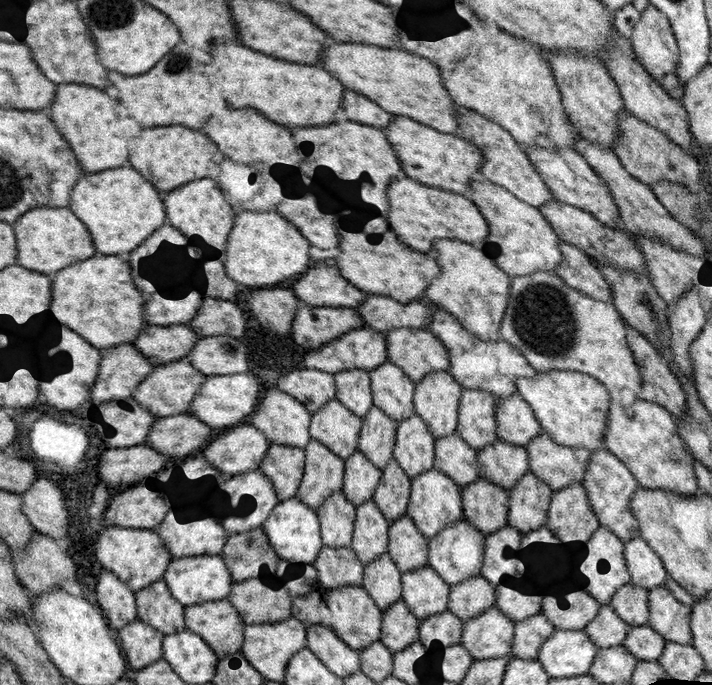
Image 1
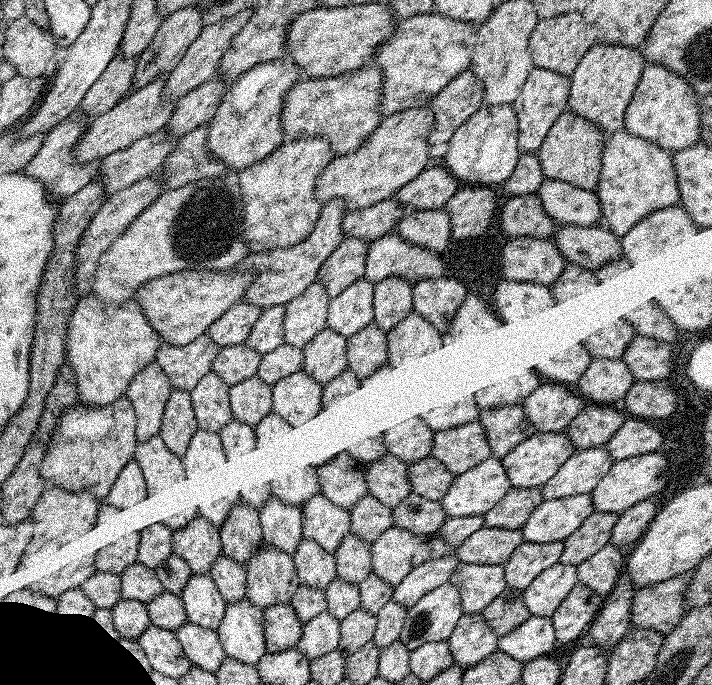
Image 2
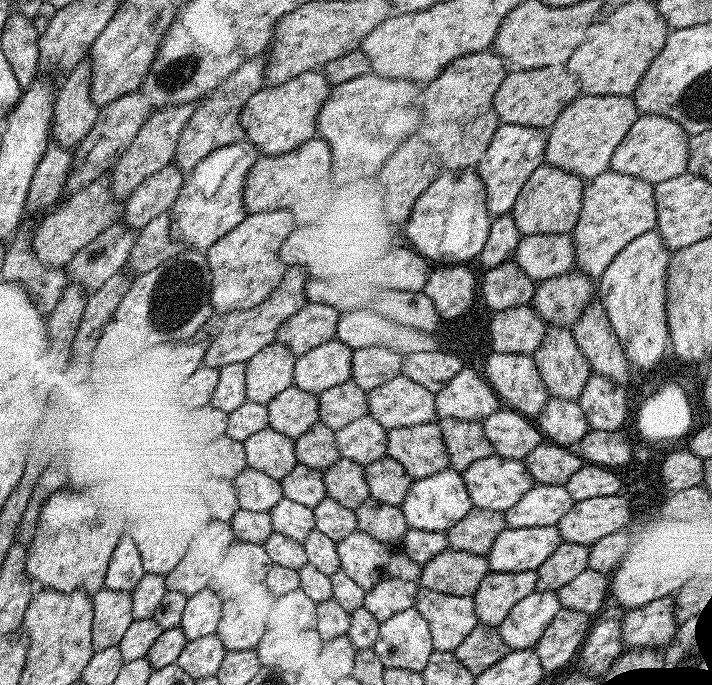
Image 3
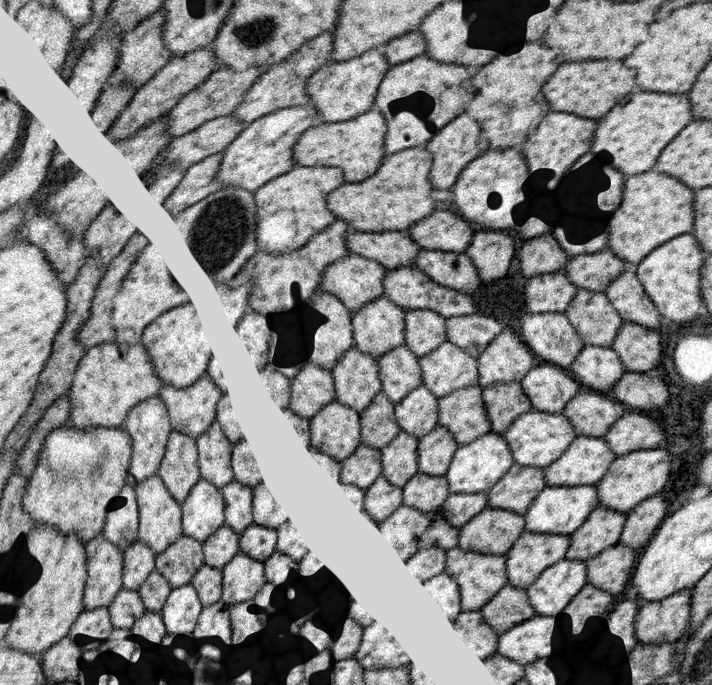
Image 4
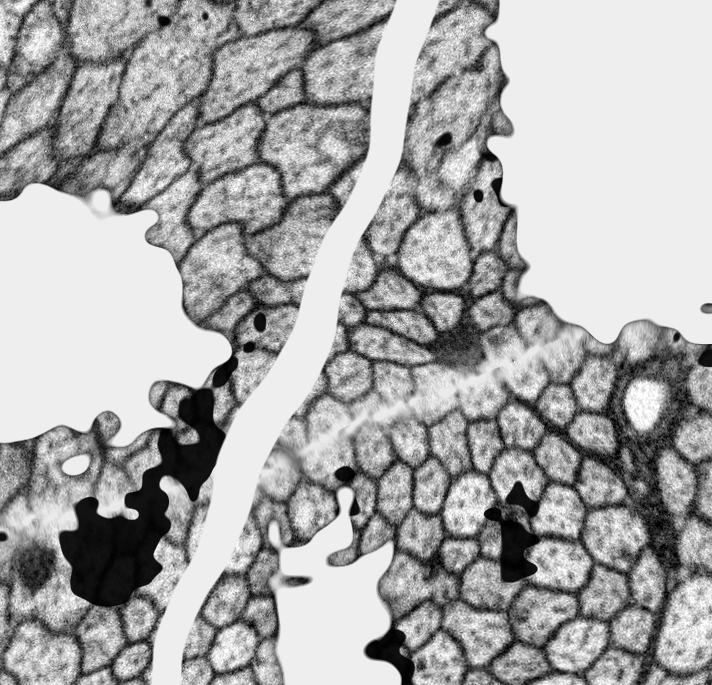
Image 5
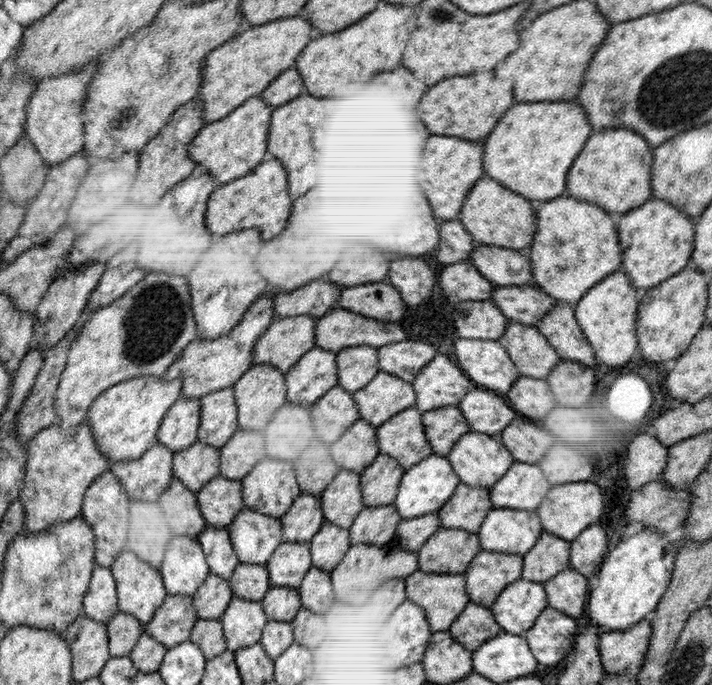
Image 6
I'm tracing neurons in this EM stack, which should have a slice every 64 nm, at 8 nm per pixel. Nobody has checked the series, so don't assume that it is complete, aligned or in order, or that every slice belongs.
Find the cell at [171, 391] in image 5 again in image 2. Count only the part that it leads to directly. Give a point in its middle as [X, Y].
[232, 331]

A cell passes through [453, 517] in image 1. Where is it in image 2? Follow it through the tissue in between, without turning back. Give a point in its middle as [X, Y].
[297, 399]

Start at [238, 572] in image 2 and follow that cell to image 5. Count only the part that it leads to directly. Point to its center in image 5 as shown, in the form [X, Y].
[262, 612]

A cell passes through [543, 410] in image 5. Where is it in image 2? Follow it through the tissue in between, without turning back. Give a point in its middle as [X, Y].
[609, 381]

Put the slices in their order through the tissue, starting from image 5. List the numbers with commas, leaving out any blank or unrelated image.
5, 1, 6, 4, 3, 2

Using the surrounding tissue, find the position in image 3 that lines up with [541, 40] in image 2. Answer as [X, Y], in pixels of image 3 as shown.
[517, 93]

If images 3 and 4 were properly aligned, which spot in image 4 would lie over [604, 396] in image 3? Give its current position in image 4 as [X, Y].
[643, 339]

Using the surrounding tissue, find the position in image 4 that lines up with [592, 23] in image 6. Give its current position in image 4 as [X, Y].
[706, 28]

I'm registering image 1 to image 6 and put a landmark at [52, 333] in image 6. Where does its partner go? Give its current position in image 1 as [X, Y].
[638, 315]

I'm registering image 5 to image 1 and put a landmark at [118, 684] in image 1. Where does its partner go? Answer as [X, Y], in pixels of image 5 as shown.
[666, 666]

